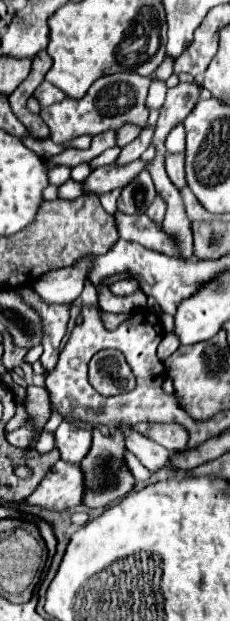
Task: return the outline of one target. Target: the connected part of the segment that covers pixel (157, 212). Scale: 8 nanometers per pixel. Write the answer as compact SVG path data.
M158 194L156 198L154 198L154 202L150 204L150 208L146 210L146 214L150 214L152 218L154 218L154 222L158 220L162 220L164 218L164 212L166 212L166 202L164 202L164 198Z

